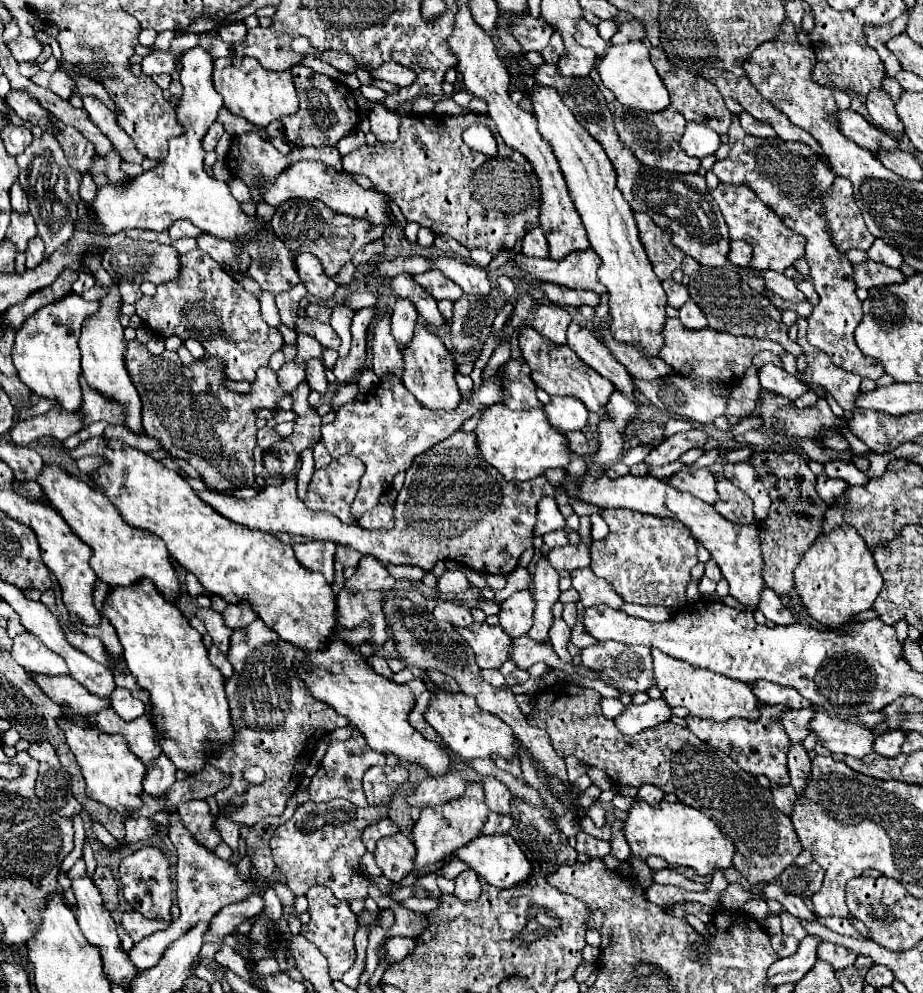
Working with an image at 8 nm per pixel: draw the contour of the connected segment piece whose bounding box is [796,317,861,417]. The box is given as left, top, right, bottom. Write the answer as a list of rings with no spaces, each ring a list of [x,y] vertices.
[[[798,317],[796,323],[798,325],[797,343],[801,345],[807,359],[807,369],[803,373],[797,373],[797,379],[809,387],[821,385],[825,391],[829,391],[837,399],[837,403],[843,407],[845,415],[849,417],[855,411],[855,393],[859,393],[861,377],[835,367],[823,351],[809,345],[805,337],[805,329],[808,329],[806,318]]]

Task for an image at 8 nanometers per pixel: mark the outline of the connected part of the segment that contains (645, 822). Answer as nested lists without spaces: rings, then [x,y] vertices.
[[[635,799],[623,823],[623,835],[637,857],[647,859],[649,855],[657,855],[673,867],[691,867],[699,875],[711,875],[715,869],[731,867],[731,857],[735,855],[733,841],[721,833],[715,821],[683,803],[661,801],[653,807]]]

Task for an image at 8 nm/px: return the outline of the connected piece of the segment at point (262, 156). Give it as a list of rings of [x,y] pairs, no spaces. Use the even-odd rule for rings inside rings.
[[[247,133],[247,135],[235,136],[232,140],[230,150],[226,156],[227,165],[235,165],[235,177],[243,179],[245,185],[251,189],[251,197],[253,201],[261,201],[259,193],[255,193],[255,177],[263,175],[265,169],[265,177],[267,179],[275,179],[275,175],[279,175],[279,171],[283,171],[287,165],[301,161],[301,159],[313,159],[313,155],[321,155],[321,161],[325,165],[331,165],[335,171],[343,169],[341,167],[341,153],[335,147],[293,147],[289,155],[281,155],[271,143],[265,143],[257,133]],[[239,169],[239,171],[237,171]],[[243,169],[243,171],[241,171]],[[247,169],[247,171],[245,171]]]

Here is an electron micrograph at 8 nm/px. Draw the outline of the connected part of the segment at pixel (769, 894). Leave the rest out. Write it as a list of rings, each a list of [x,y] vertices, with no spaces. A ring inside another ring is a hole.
[[[767,883],[767,885],[763,885],[763,895],[767,897],[767,899],[777,899],[777,901],[785,901],[785,897],[787,897],[787,893],[783,891],[783,887],[779,887],[779,885],[775,885],[775,883]]]

